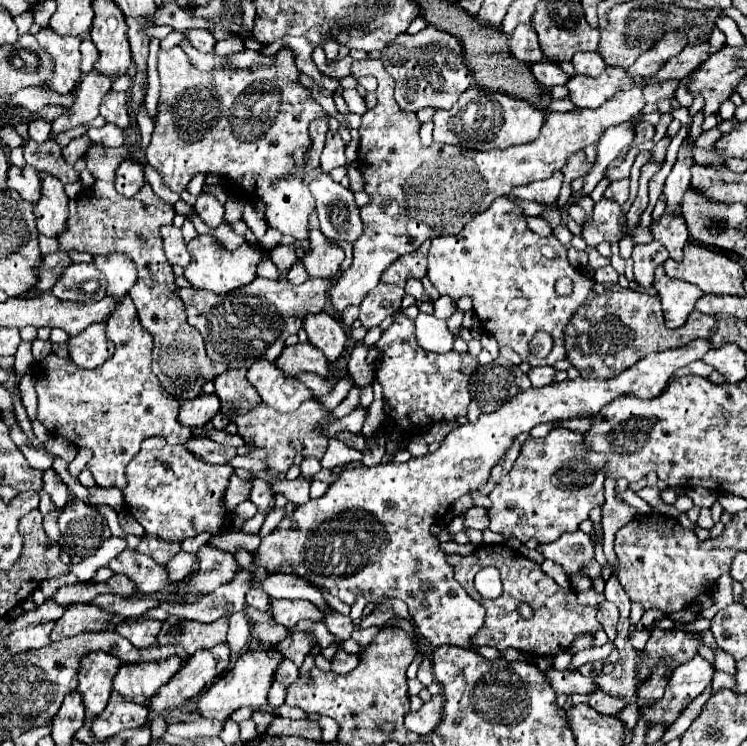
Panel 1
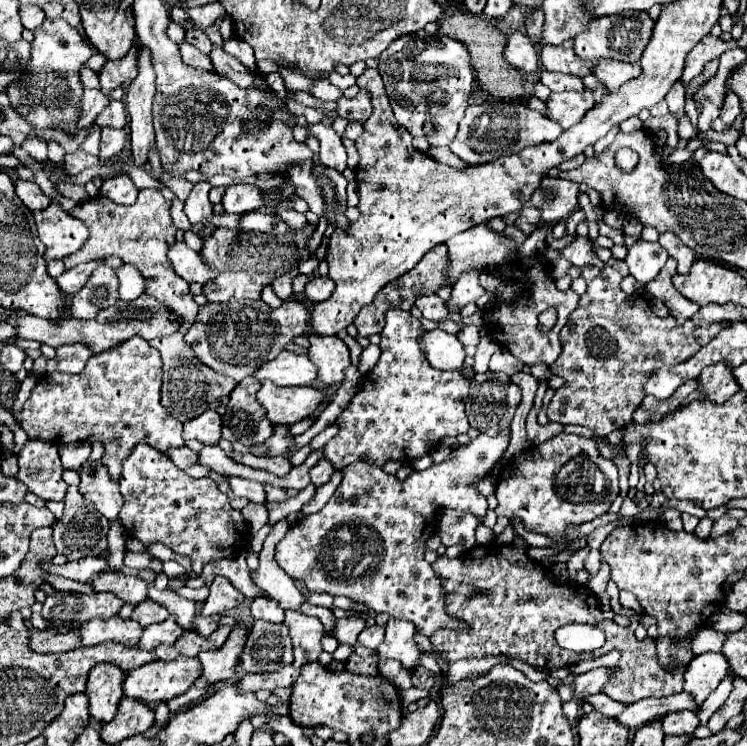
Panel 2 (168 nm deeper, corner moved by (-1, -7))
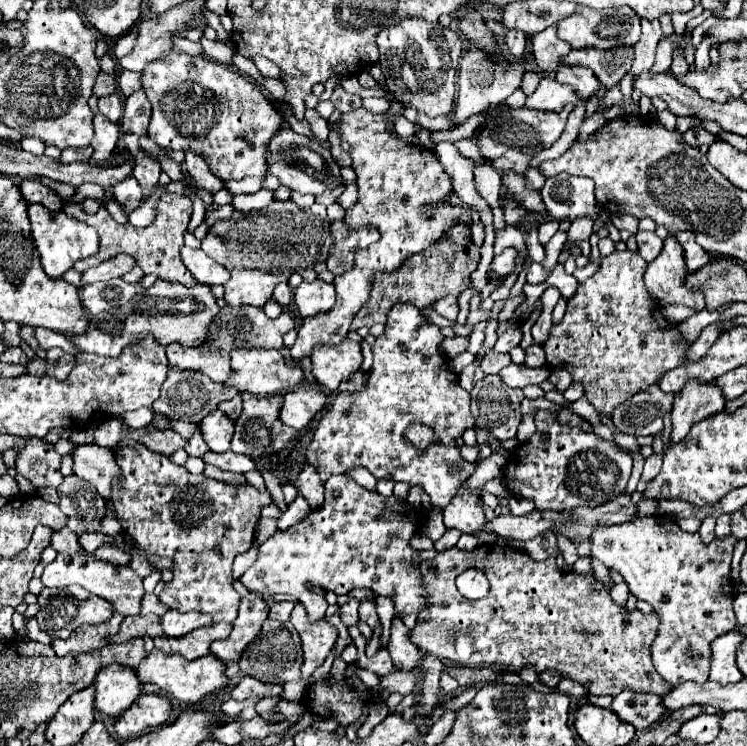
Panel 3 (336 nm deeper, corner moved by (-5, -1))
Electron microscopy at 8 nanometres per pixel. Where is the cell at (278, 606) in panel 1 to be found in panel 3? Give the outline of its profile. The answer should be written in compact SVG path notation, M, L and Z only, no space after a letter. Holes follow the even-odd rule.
M301 603L295 605L293 613L291 613L291 623L297 629L297 633L301 635L303 641L303 667L301 667L301 679L307 681L311 677L311 673L325 661L325 657L329 655L331 647L337 641L337 629L327 621L327 619L319 619L315 623L311 623L307 619L307 611Z

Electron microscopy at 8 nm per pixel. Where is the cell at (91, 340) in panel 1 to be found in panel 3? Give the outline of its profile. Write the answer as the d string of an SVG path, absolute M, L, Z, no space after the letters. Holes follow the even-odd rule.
M59 347L57 349L49 349L45 361L47 361L47 375L57 377L57 379L65 379L71 373L71 369L75 367L73 359L71 361L61 361Z

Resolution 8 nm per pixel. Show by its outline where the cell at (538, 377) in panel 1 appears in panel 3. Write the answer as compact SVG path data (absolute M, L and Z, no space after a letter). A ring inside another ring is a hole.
M511 363L499 375L505 381L505 385L509 385L509 387L525 387L525 385L539 385L541 381L545 381L549 377L549 371L543 367L529 369L527 365Z

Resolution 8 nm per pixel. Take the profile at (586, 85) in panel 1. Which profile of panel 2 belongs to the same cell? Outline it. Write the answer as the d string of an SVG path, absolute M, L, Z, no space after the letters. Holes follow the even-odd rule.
M585 89L585 93L551 93L545 101L547 105L547 117L553 121L559 121L563 129L569 129L577 121L583 119L583 115L595 105L593 93Z

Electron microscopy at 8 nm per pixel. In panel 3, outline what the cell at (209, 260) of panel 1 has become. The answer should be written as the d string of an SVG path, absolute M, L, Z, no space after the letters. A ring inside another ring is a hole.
M291 199L289 201L275 201L269 207L261 211L251 211L251 213L237 213L233 211L229 221L219 221L215 223L209 233L205 235L201 249L219 265L223 265L231 277L223 285L225 287L225 303L231 307L237 305L265 305L267 299L271 299L271 293L277 283L287 281L291 273L315 267L315 263L325 261L329 255L329 247L333 245L333 237L329 233L329 221L327 221L327 211L325 205L313 203L309 209L301 209L295 205Z

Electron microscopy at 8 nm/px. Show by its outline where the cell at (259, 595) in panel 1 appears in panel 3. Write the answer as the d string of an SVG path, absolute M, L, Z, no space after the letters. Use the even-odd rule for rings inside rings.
M277 601L269 607L269 617L277 619L277 621L289 621L289 615L293 611L293 603L291 601Z

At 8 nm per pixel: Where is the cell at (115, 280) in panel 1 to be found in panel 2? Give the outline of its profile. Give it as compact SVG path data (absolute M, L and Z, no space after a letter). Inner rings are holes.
M123 265L117 271L119 277L119 295L123 301L131 303L135 297L139 297L145 291L145 281L143 275L137 269L131 269L129 265Z

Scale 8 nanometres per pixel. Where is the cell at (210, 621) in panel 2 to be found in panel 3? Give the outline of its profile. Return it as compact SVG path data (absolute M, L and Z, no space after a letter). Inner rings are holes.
M137 443L135 447L121 447L117 451L117 463L123 469L123 483L115 485L111 501L123 531L147 553L171 557L175 561L173 581L163 587L159 599L175 611L197 611L213 617L213 623L227 621L233 623L239 609L241 595L233 589L231 563L235 555L245 553L253 545L255 527L261 517L261 507L271 503L267 493L259 493L251 485L227 485L215 481L207 475L191 475L185 467L175 465L167 455L149 451L145 445Z

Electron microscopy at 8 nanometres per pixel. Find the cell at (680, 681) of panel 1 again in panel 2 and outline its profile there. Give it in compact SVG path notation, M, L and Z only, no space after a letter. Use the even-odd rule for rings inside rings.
M703 653L697 655L685 673L685 691L695 697L695 703L701 705L707 695L721 683L727 675L729 663L723 653Z

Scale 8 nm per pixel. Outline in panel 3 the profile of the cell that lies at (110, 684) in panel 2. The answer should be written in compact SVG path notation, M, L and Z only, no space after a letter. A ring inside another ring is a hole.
M113 663L111 667L103 667L103 671L97 673L95 689L97 689L97 693L95 693L95 707L97 707L97 711L101 711L105 715L111 715L111 717L117 717L119 713L123 713L139 697L141 683L137 681L135 669Z

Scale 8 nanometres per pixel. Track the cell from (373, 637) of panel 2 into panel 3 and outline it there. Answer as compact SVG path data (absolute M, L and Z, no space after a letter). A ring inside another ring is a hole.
M361 601L361 607L359 607L359 617L363 623L367 623L373 631L381 625L377 613L375 613L375 603L373 601Z

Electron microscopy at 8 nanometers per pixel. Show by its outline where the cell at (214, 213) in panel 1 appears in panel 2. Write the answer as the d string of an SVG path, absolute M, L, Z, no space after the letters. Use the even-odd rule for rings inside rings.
M199 181L193 185L187 201L185 201L185 215L189 217L191 223L207 221L213 215L213 205L209 201L209 181Z

